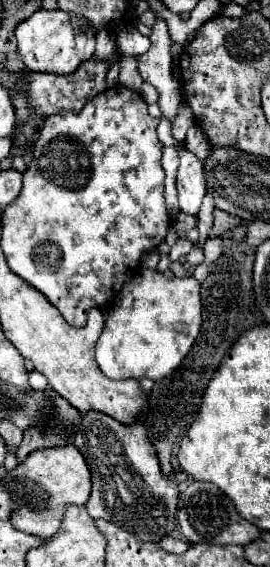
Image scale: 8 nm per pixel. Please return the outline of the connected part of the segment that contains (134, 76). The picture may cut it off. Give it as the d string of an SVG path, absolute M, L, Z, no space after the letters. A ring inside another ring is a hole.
M132 56L121 58L121 72L118 77L119 83L127 88L139 91L143 83L138 67L137 59Z

